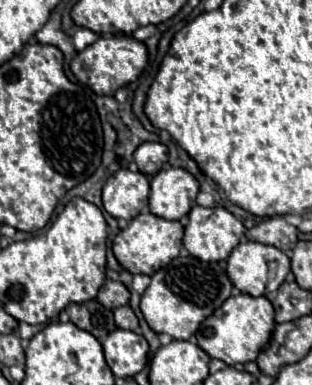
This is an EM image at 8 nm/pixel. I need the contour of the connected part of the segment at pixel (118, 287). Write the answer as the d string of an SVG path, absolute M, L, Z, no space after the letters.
M106 281L100 291L98 291L98 297L96 297L104 307L110 307L110 309L116 309L116 307L122 307L122 305L128 305L130 301L130 291L126 289L126 285L122 285L120 281Z

